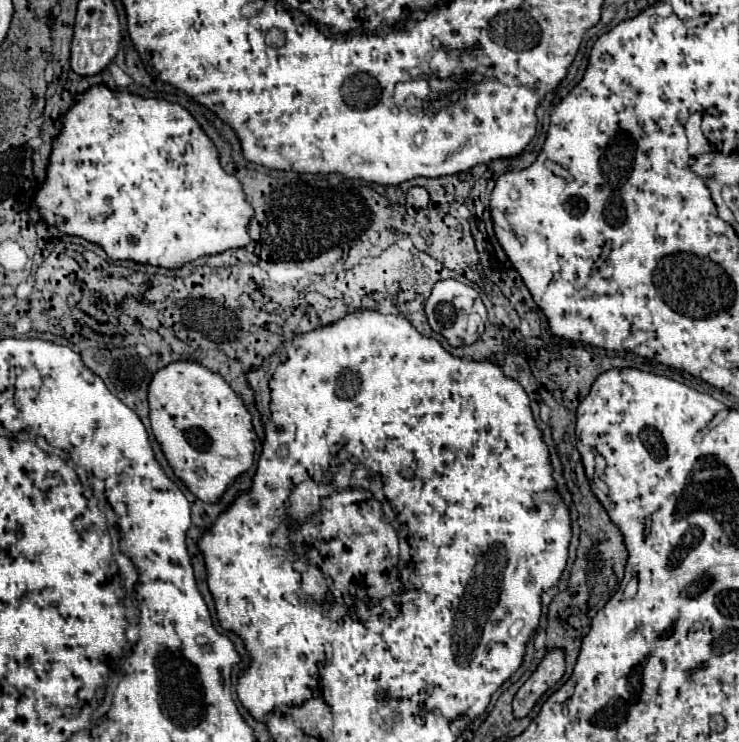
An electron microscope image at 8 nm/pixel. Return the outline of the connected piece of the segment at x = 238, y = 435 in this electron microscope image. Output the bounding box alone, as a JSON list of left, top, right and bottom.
[148,362,256,502]

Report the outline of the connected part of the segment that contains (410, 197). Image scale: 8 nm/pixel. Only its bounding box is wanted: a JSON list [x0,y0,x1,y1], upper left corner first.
[406,186,430,208]

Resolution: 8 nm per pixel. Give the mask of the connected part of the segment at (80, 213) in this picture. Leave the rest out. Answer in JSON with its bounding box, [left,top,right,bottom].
[34,84,254,270]

